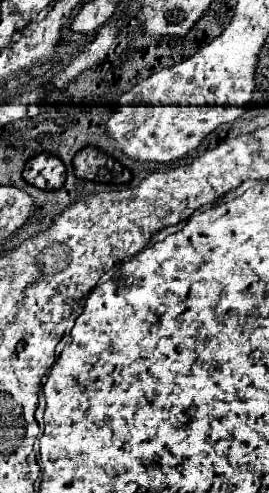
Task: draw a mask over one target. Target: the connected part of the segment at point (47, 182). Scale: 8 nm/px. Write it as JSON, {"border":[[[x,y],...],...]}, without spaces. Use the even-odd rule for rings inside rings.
{"border":[[[38,153],[26,161],[24,179],[38,189],[58,189],[64,183],[64,165],[56,155]]]}

